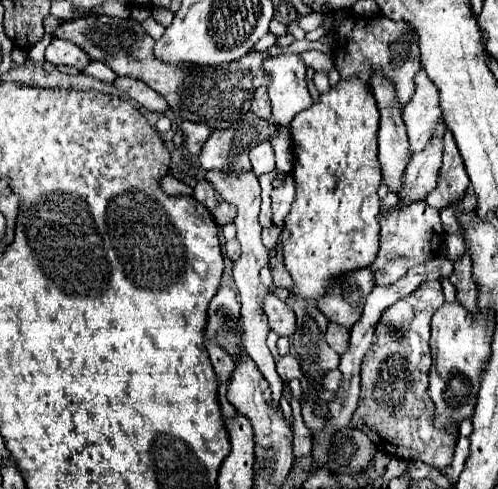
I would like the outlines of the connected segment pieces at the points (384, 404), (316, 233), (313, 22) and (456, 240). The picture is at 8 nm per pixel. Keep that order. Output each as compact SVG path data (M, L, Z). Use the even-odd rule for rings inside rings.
M427 281L413 291L413 295L403 297L401 301L393 303L391 307L385 309L381 319L377 321L375 329L375 341L371 343L369 351L363 357L361 363L361 395L359 395L359 407L353 413L353 419L349 423L351 429L363 431L379 451L391 455L391 457L401 457L405 461L423 461L431 467L445 467L453 459L453 449L459 439L457 429L451 433L447 431L437 431L433 429L433 403L427 399L427 385L429 385L429 367L431 367L431 351L429 351L429 323L433 313L445 303L443 299L443 289L439 281ZM387 323L393 323L403 337L393 339L387 331Z
M357 77L341 79L327 93L319 95L319 101L309 109L301 111L291 121L293 139L293 179L295 179L295 201L289 215L285 217L285 227L291 231L289 243L283 247L285 267L291 273L295 285L293 293L303 299L319 299L325 287L345 271L357 267L369 267L379 251L379 197L377 187L381 185L381 167L377 159L377 129L379 129L379 109L373 93Z
M309 13L309 15L305 15L305 17L299 19L299 25L301 25L305 31L313 31L313 29L317 29L317 27L323 23L323 19L325 19L323 13Z
M459 233L447 235L447 259L449 259L451 263L455 263L455 257L459 257L459 255L463 255L463 253L465 253L465 243L461 241Z

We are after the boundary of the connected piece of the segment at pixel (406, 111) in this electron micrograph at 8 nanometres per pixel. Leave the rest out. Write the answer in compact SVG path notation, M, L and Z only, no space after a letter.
M421 69L415 75L415 93L411 101L403 107L403 121L407 125L409 135L409 153L417 153L429 143L439 117L439 91L435 83L427 77L427 73Z

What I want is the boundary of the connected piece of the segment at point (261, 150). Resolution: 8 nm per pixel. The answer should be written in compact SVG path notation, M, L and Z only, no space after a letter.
M259 143L257 147L251 149L251 165L255 175L263 175L275 169L275 151L271 143Z

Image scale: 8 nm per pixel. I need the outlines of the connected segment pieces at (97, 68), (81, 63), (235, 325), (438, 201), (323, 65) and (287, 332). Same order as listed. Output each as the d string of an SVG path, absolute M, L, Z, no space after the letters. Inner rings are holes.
M91 61L81 73L91 75L91 77L97 77L101 81L115 81L115 77L117 77L109 67L105 67L105 63L97 63L97 61Z
M51 39L45 51L45 61L53 65L73 65L81 71L89 63L89 55L85 55L85 51L81 51L81 47L77 47L75 43Z
M221 285L215 297L207 307L207 327L205 327L205 343L217 343L219 347L227 347L233 361L245 355L241 343L241 303L237 293Z
M445 133L445 153L443 153L443 167L439 171L439 181L433 193L427 195L425 203L431 207L437 207L439 211L455 205L465 197L465 189L469 187L469 177L465 173L465 165L461 159L461 153L457 143L453 139L453 133Z
M307 51L305 55L305 63L309 63L309 67L313 67L315 71L331 71L333 69L333 61L331 61L331 55L323 55L321 51Z
M271 291L265 297L265 313L269 317L269 327L277 335L283 335L283 337L291 337L293 335L293 331L295 331L293 309L285 301L277 299Z

